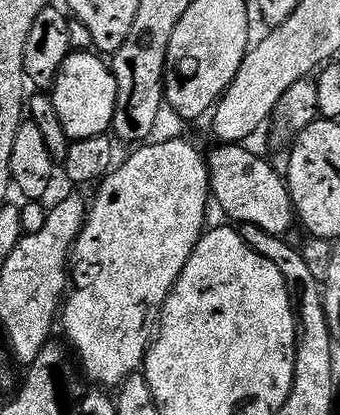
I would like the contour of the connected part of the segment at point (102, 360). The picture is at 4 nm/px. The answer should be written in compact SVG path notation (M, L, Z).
M161 141L158 145L145 143L137 149L125 162L118 164L110 172L104 181L96 186L97 198L93 205L88 206L85 226L77 237L77 242L73 245L71 254L71 288L63 302L63 308L59 314L59 329L65 332L64 340L77 352L77 357L81 360L81 365L85 368L85 373L90 377L88 380L97 387L120 387L132 373L138 372L145 364L145 356L149 354L149 347L153 343L153 338L157 336L157 327L161 323L161 312L183 271L187 267L187 259L195 251L195 247L201 241L206 232L205 212L211 209L211 190L209 188L209 162L206 154L193 149L189 141Z

